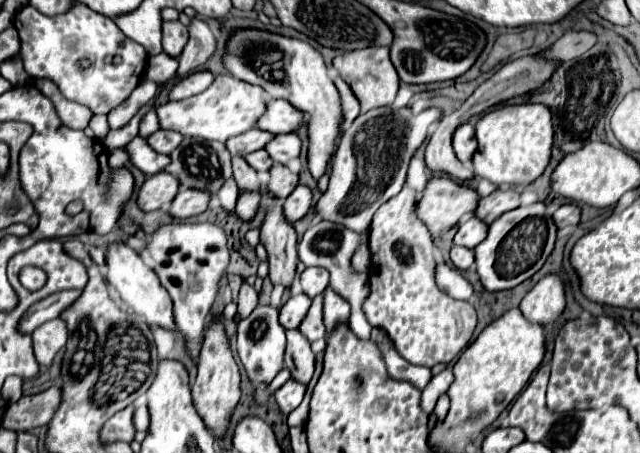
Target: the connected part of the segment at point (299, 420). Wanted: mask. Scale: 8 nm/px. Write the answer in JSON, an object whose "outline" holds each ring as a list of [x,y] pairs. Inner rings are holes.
{"outline":[[[319,353],[319,355],[316,355],[315,371],[311,381],[306,387],[303,403],[301,403],[301,405],[299,405],[299,407],[297,407],[295,411],[291,411],[291,413],[289,413],[289,427],[301,427],[301,425],[305,425],[305,421],[307,421],[307,415],[309,415],[309,404],[311,396],[314,387],[321,375],[322,369],[323,369],[323,353]]]}

